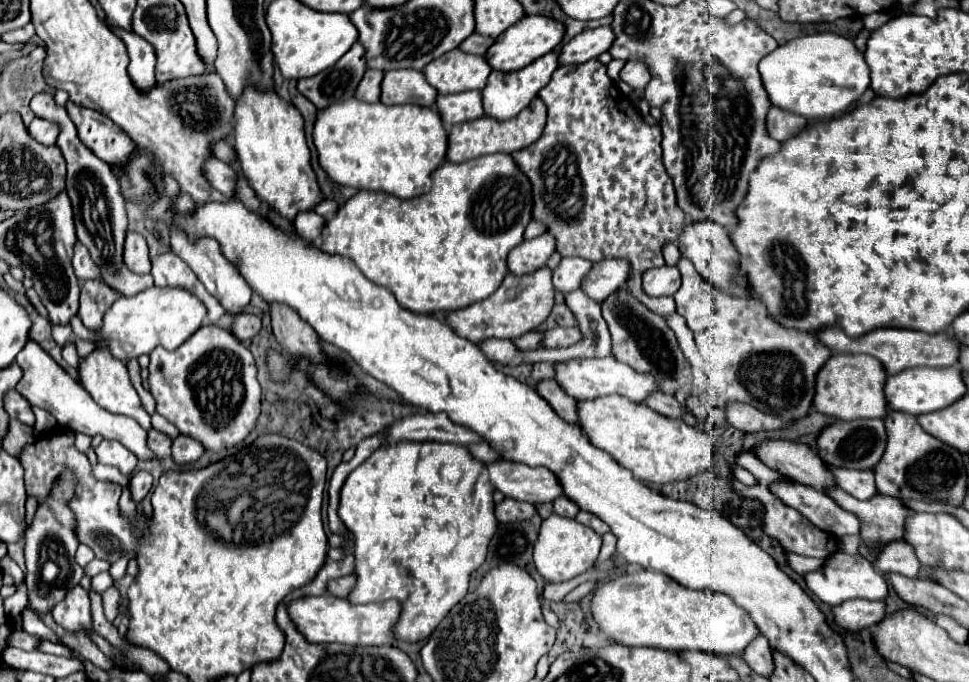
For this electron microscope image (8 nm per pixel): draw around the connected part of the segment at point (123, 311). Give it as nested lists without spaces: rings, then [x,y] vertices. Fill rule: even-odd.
[[[151,287],[133,297],[119,297],[113,303],[109,313],[105,313],[101,329],[97,329],[101,341],[95,341],[95,347],[105,347],[123,363],[139,355],[149,355],[157,345],[173,351],[205,323],[205,315],[205,305],[193,293],[185,289]]]

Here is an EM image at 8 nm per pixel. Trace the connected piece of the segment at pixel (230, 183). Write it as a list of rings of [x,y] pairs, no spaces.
[[[207,157],[203,169],[205,169],[205,177],[209,177],[209,183],[213,183],[213,189],[217,189],[217,191],[225,193],[229,199],[233,199],[235,183],[237,183],[235,171],[227,163],[223,163],[215,157]]]

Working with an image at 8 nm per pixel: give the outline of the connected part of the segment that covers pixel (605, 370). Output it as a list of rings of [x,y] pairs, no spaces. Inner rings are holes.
[[[615,357],[605,359],[571,359],[555,363],[555,381],[569,393],[571,397],[581,399],[595,399],[603,395],[623,395],[635,403],[641,403],[647,395],[657,391],[657,383],[649,373],[637,373],[625,363],[617,361]]]

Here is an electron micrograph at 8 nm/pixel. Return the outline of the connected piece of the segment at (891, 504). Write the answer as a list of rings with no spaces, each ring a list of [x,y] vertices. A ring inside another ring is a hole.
[[[829,487],[825,493],[841,509],[851,511],[861,521],[859,535],[871,551],[877,551],[881,545],[903,537],[903,523],[909,509],[899,499],[877,493],[871,499],[859,501],[837,487]]]

